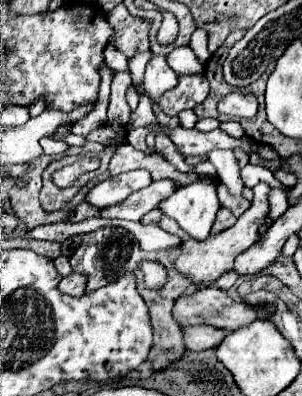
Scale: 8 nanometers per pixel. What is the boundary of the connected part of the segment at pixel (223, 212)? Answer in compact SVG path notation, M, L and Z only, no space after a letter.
M221 208L221 210L217 212L215 224L213 224L213 228L211 228L211 234L217 234L217 232L221 232L221 230L229 228L229 226L233 226L235 222L237 222L237 218L231 214L231 210L227 210L227 208Z

